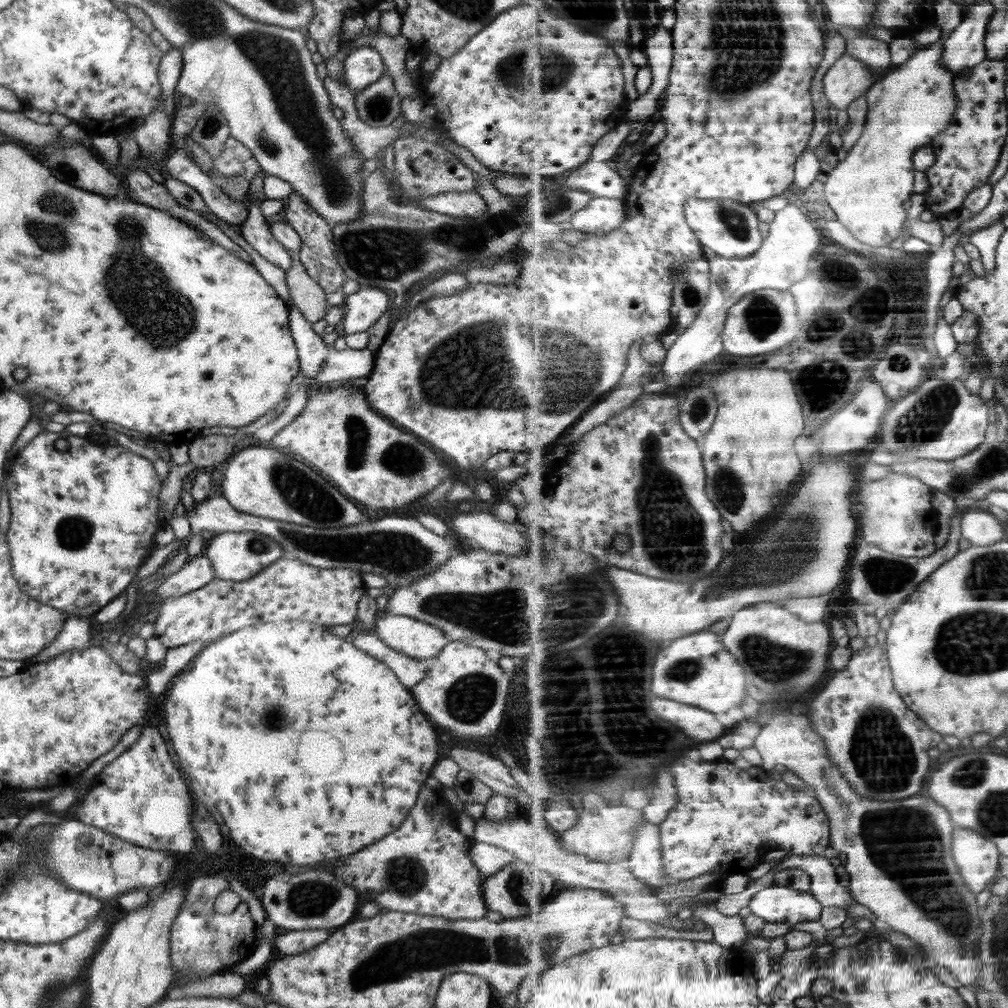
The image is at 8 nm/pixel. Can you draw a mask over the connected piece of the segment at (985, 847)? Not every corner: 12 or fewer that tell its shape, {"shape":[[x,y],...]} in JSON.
{"shape":[[957,827],[953,853],[968,886],[992,888],[1003,851]]}

